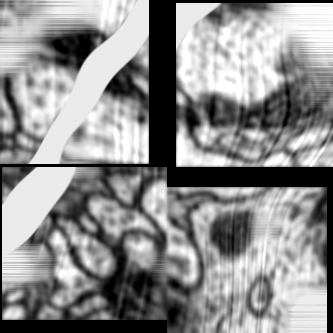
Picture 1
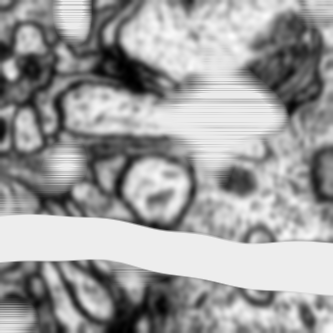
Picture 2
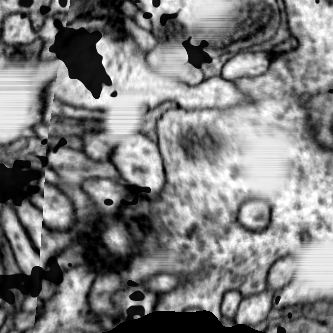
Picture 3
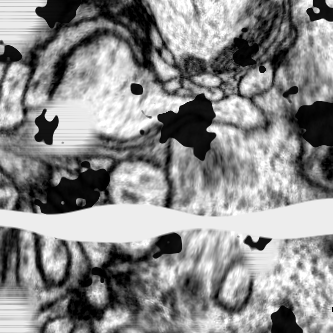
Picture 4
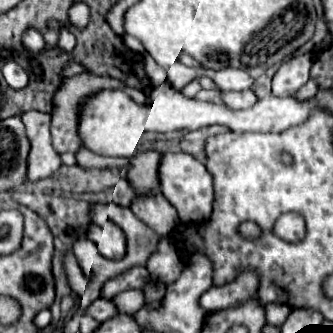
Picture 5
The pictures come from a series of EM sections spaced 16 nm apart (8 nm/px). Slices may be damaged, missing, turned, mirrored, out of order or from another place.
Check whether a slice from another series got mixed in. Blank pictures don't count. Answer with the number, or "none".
none

